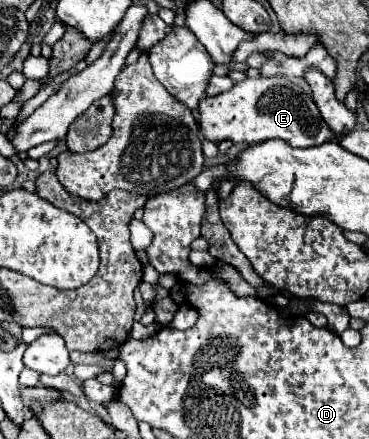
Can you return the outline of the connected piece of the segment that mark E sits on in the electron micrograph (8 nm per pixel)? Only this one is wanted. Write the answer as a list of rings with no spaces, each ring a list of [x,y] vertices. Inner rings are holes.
[[[257,77],[239,81],[233,89],[221,95],[203,97],[199,103],[199,113],[203,137],[215,143],[231,139],[233,143],[255,145],[267,139],[283,139],[291,147],[313,147],[329,141],[329,137],[335,135],[321,119],[313,97],[285,77]]]

